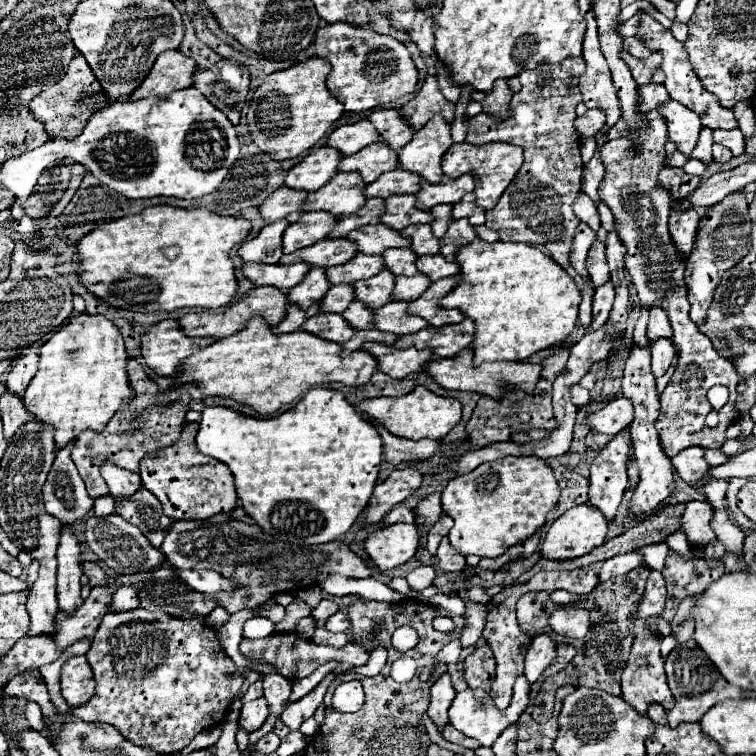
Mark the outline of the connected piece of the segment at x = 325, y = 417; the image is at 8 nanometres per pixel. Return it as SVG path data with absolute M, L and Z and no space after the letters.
M313 388L295 408L273 418L249 418L223 406L205 408L197 448L229 466L241 506L267 534L277 538L301 536L309 538L311 544L323 544L345 534L367 506L377 484L383 440L373 422L365 420L341 390Z

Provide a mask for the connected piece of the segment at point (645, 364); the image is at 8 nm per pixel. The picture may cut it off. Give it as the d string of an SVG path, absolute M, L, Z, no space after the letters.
M633 344L627 364L625 364L625 376L623 376L623 396L629 398L635 406L635 420L629 426L631 430L631 442L635 450L635 460L639 466L641 482L633 492L633 512L635 514L649 514L659 502L667 498L667 494L673 492L673 464L665 456L665 452L659 446L659 436L655 430L655 420L659 416L659 394L655 388L655 376L651 372L651 350L641 348L639 344Z

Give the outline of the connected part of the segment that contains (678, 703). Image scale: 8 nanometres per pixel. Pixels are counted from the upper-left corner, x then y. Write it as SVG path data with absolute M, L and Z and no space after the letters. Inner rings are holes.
M687 640L685 644L675 646L673 652L665 660L665 670L667 670L669 688L671 688L673 698L675 698L675 708L671 712L667 712L671 728L677 728L681 722L699 722L711 706L727 700L727 698L741 696L741 688L729 684L719 674L719 670L713 666L713 662L709 662L709 658L697 646L695 640Z

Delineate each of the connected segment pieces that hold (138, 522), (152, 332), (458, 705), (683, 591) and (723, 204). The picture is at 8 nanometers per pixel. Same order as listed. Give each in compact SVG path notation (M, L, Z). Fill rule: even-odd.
M141 488L137 494L133 494L133 498L117 502L115 512L119 516L123 516L127 522L135 524L149 538L149 542L155 548L159 548L163 544L165 532L173 524L173 520L163 514L161 502L145 488Z
M161 320L143 334L141 356L155 374L175 376L183 358L209 344L213 344L211 338L189 338L179 330L175 320Z
M525 676L517 677L513 687L512 700L509 708L505 710L497 710L491 696L485 690L475 690L475 688L467 688L463 692L459 692L449 708L449 718L451 724L463 732L465 736L471 736L475 740L481 742L481 746L493 746L493 742L499 738L499 734L509 728L511 724L515 724L519 720L519 716L525 712L529 704L529 684L525 682Z
M669 550L663 578L665 582L669 582L669 598L683 596L685 600L689 596L697 596L701 590L705 590L705 586L709 586L709 582L717 580L723 572L725 568L719 560L695 560Z
M733 192L725 196L721 202L715 206L707 208L705 216L699 222L697 228L697 240L695 240L695 250L689 256L685 264L685 284L687 284L687 298L691 304L691 320L699 326L705 322L707 308L713 302L713 292L717 284L721 282L721 276L725 270L741 262L745 252L751 250L751 216L749 216L749 202L745 194Z

